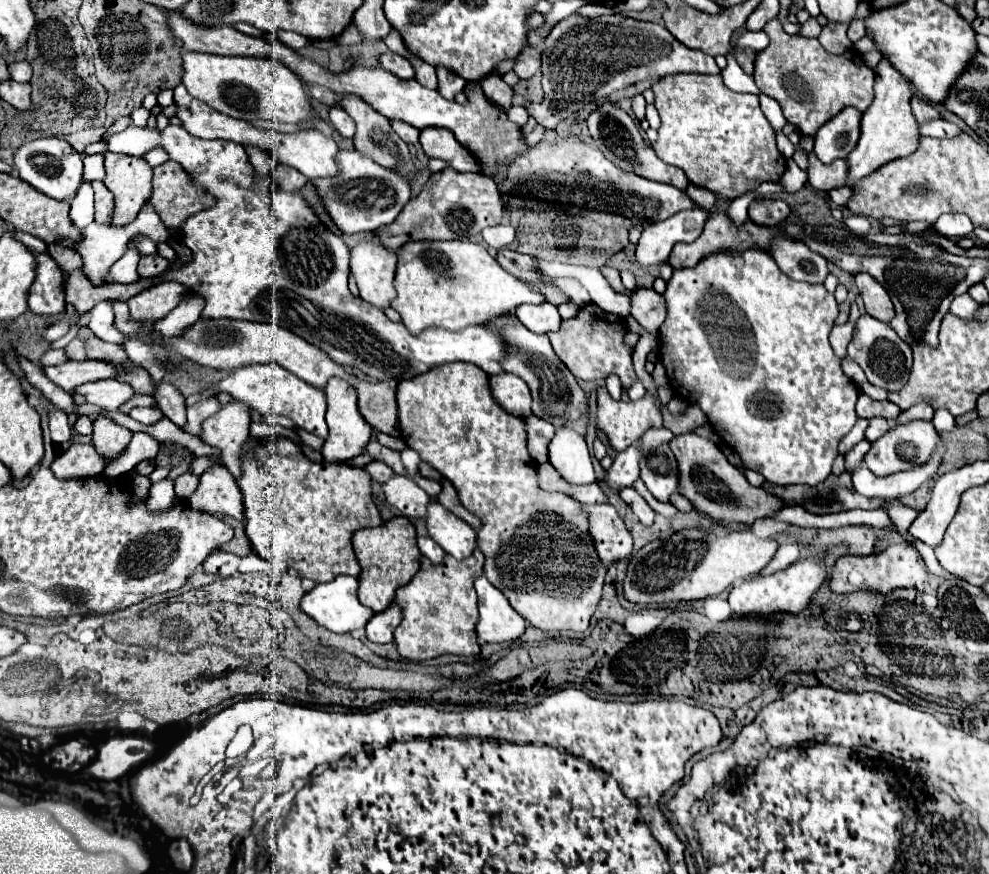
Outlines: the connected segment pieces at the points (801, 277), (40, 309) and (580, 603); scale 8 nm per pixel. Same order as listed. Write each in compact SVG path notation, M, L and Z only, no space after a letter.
M775 237L769 253L779 269L795 281L807 281L817 285L823 283L829 273L827 261L823 257L819 257L817 253L809 253L807 245L803 245L801 241L791 241L791 237Z
M33 251L33 255L37 267L35 267L35 281L27 295L29 309L39 315L61 315L65 311L61 269L47 253Z
M463 361L443 363L443 365L437 365L435 369L423 373L423 375L401 381L399 387L397 387L397 403L399 403L401 439L407 443L407 447L411 447L419 453L421 461L435 467L445 479L449 479L455 485L455 489L459 491L459 499L465 505L465 509L469 509L473 515L483 519L483 527L477 531L477 547L485 555L485 577L491 581L491 585L501 589L509 597L511 607L517 613L521 613L521 617L525 621L529 621L533 627L537 627L541 631L577 631L577 633L583 633L589 627L589 619L595 613L597 603L601 599L601 589L603 589L603 581L605 581L605 575L607 575L607 567L599 561L599 557L595 553L593 541L587 533L587 517L581 511L579 501L575 501L573 497L563 495L563 493L547 493L547 491L539 489L539 485L537 485L537 463L527 453L527 443L525 443L527 433L525 433L525 427L523 427L523 419L519 419L515 415L507 415L495 403L495 399L489 391L489 375L483 373L477 365L471 365L471 363L463 363Z

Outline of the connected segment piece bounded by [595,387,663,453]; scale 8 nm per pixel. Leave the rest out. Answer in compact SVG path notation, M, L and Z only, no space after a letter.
M599 387L597 389L597 419L595 419L595 423L597 423L597 429L601 429L607 435L609 447L619 453L619 451L625 451L629 445L637 443L639 437L647 429L661 427L663 425L663 417L661 417L661 411L657 409L655 399L651 395L645 395L645 397L637 399L637 401L625 403L625 401L615 401L609 395L607 387Z

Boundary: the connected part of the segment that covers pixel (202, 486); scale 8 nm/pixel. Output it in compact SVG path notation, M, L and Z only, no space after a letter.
M211 467L199 477L197 491L187 499L189 509L217 513L223 511L237 521L243 521L243 497L233 479L233 475L225 467Z

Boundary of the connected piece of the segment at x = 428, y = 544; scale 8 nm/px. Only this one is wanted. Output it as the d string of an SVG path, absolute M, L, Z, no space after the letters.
M419 537L417 543L419 543L421 553L423 553L425 557L429 557L433 563L439 563L439 561L443 559L445 551L443 551L443 549L441 549L441 547L431 539L431 537Z

